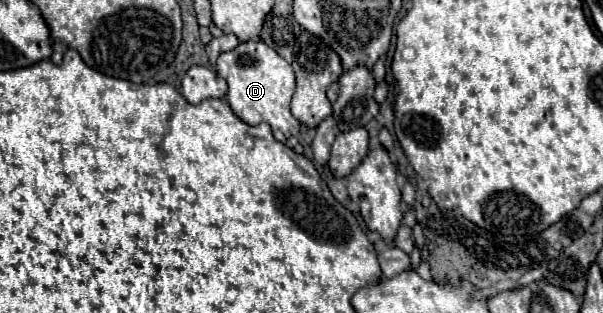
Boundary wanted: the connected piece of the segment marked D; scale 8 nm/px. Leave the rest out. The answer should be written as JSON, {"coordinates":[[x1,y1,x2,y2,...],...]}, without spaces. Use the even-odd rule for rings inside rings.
{"coordinates":[[246,41,228,53,220,53,216,71,228,81,228,103,232,111,248,125,270,123,278,141,288,141,300,133,300,123,290,113,290,101,294,93,294,71,272,47,262,41]]}

